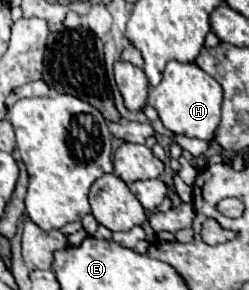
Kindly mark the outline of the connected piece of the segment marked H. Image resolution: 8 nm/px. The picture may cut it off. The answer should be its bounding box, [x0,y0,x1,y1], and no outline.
[149,60,223,140]

